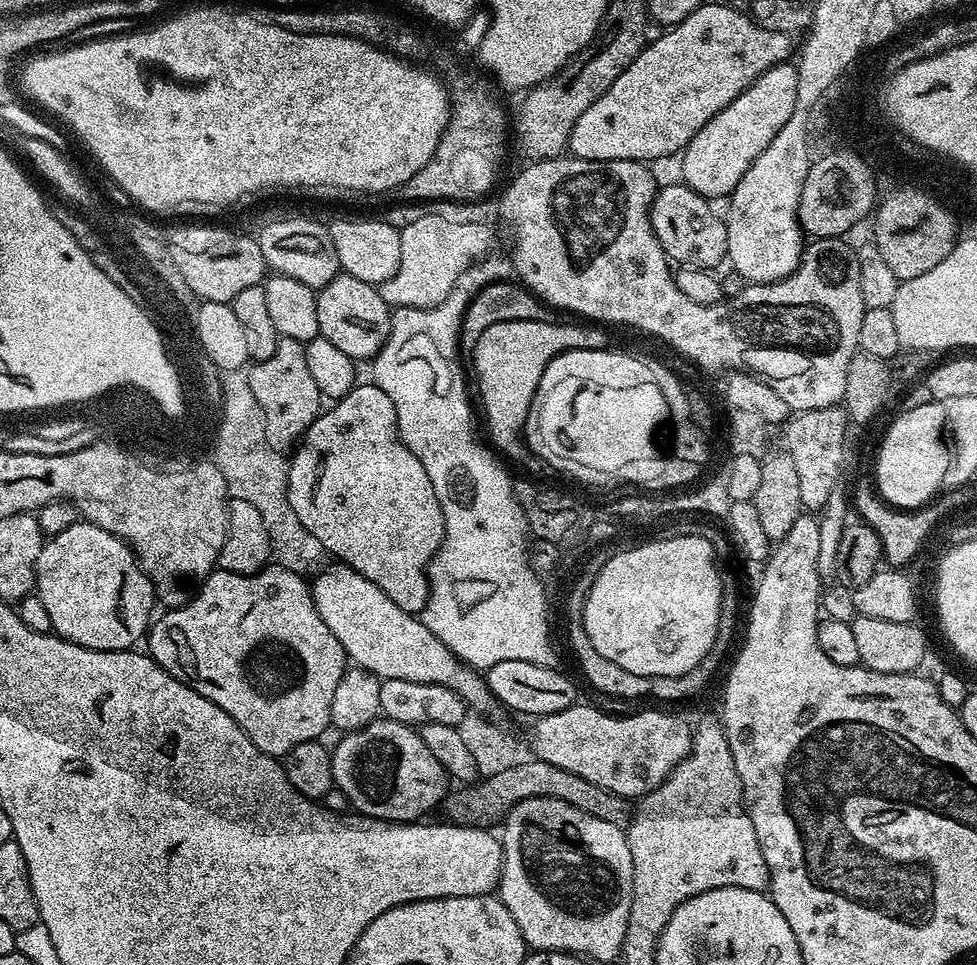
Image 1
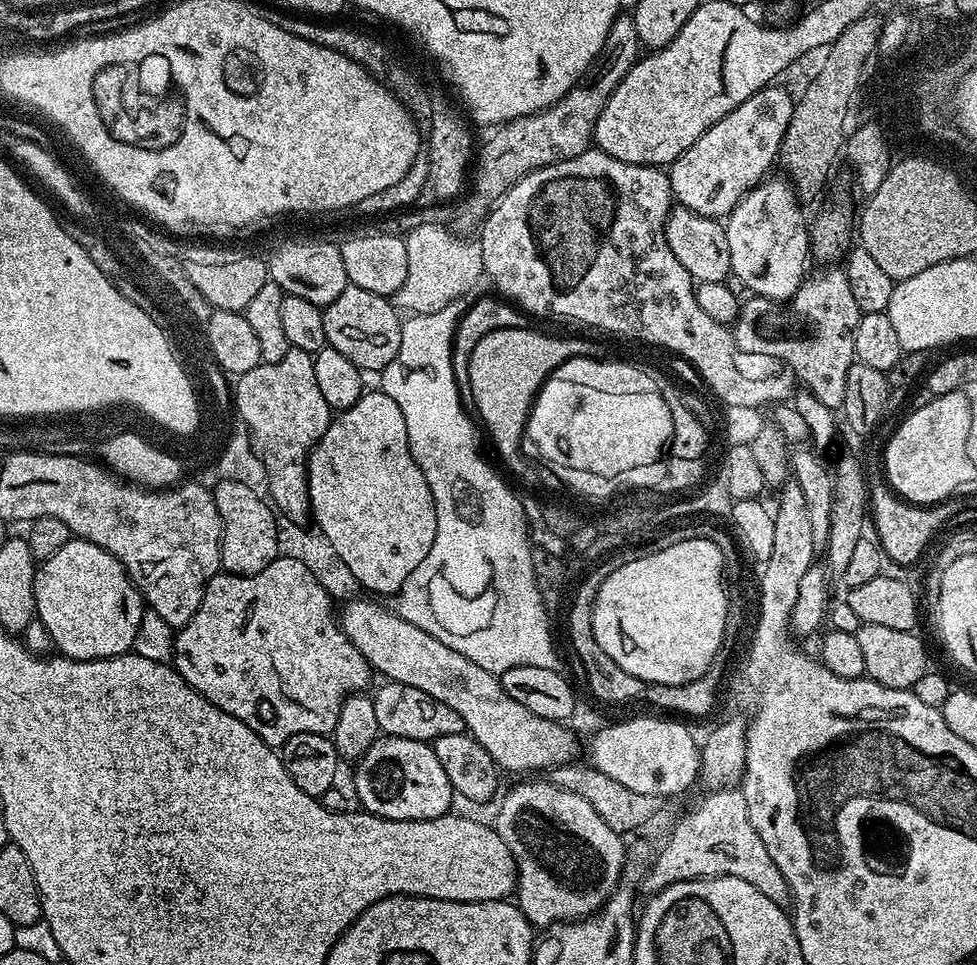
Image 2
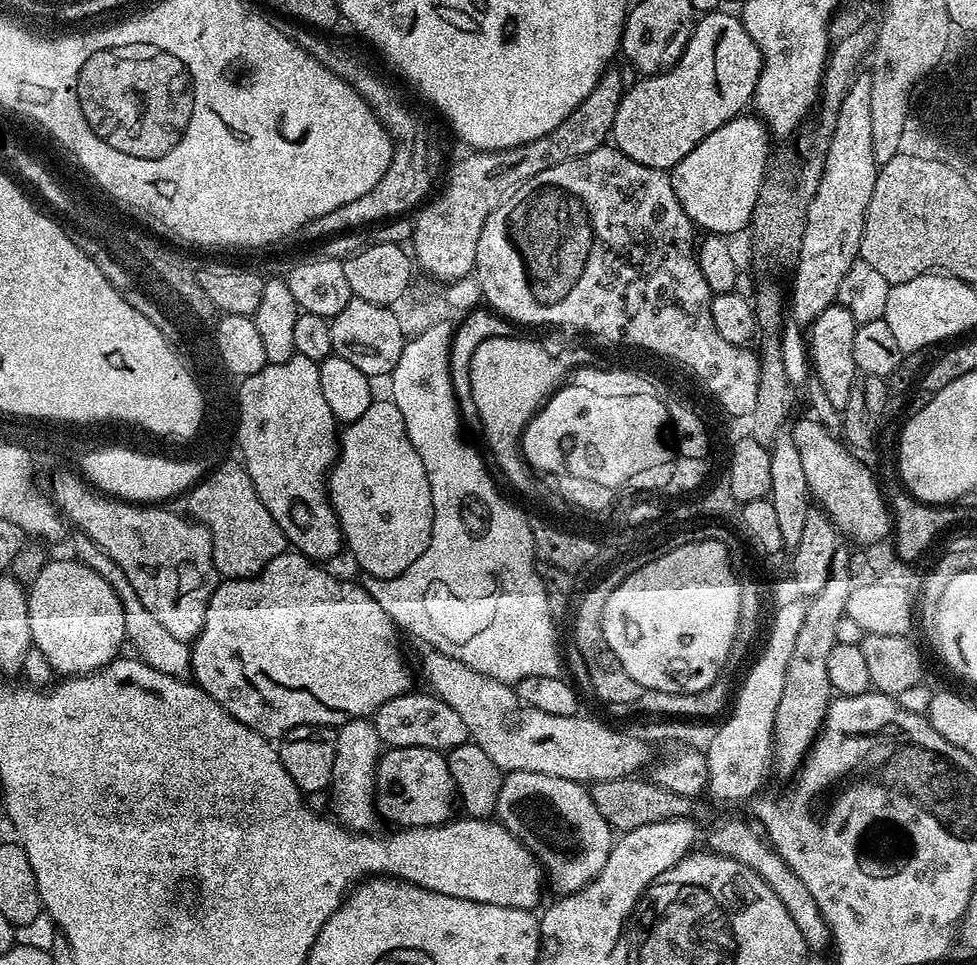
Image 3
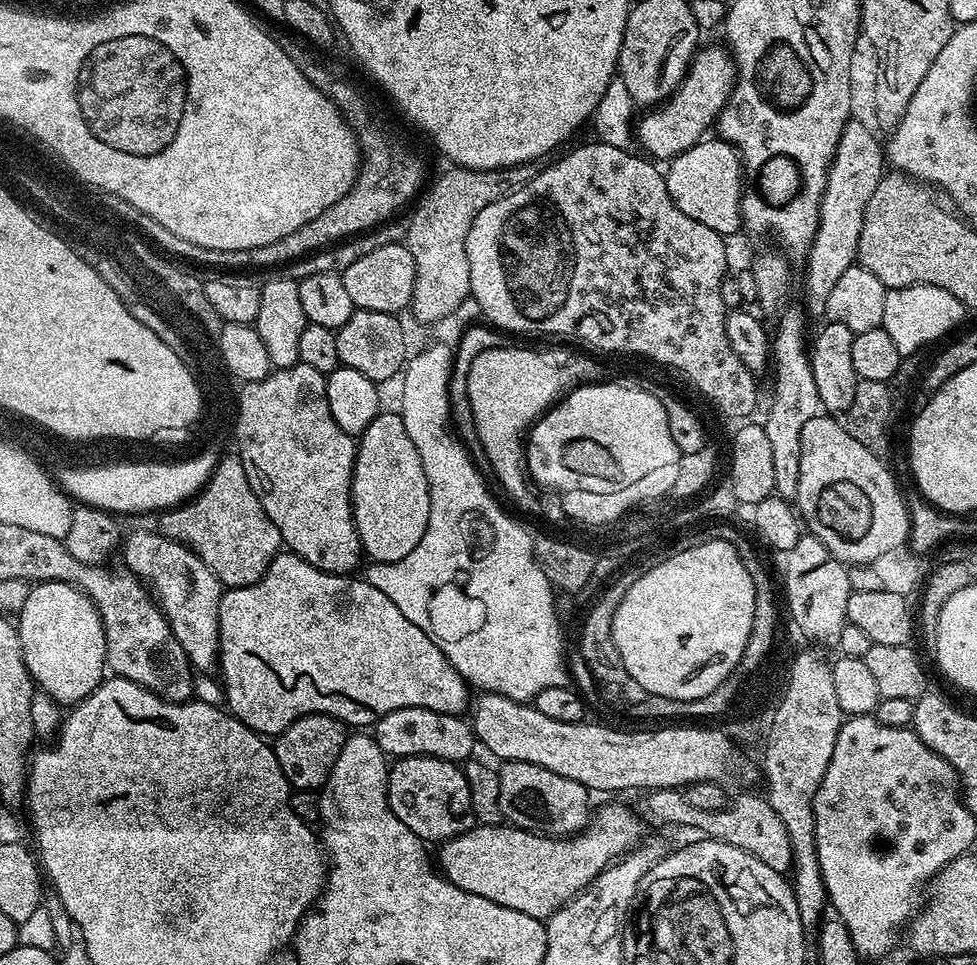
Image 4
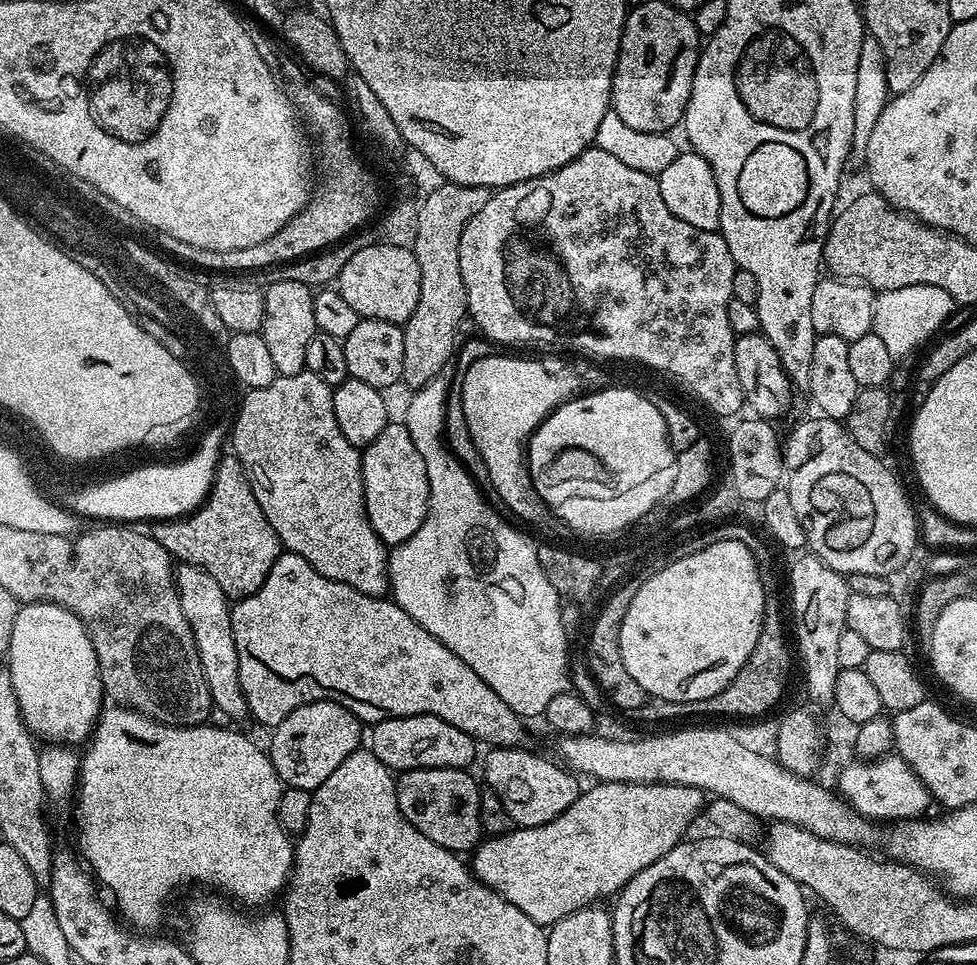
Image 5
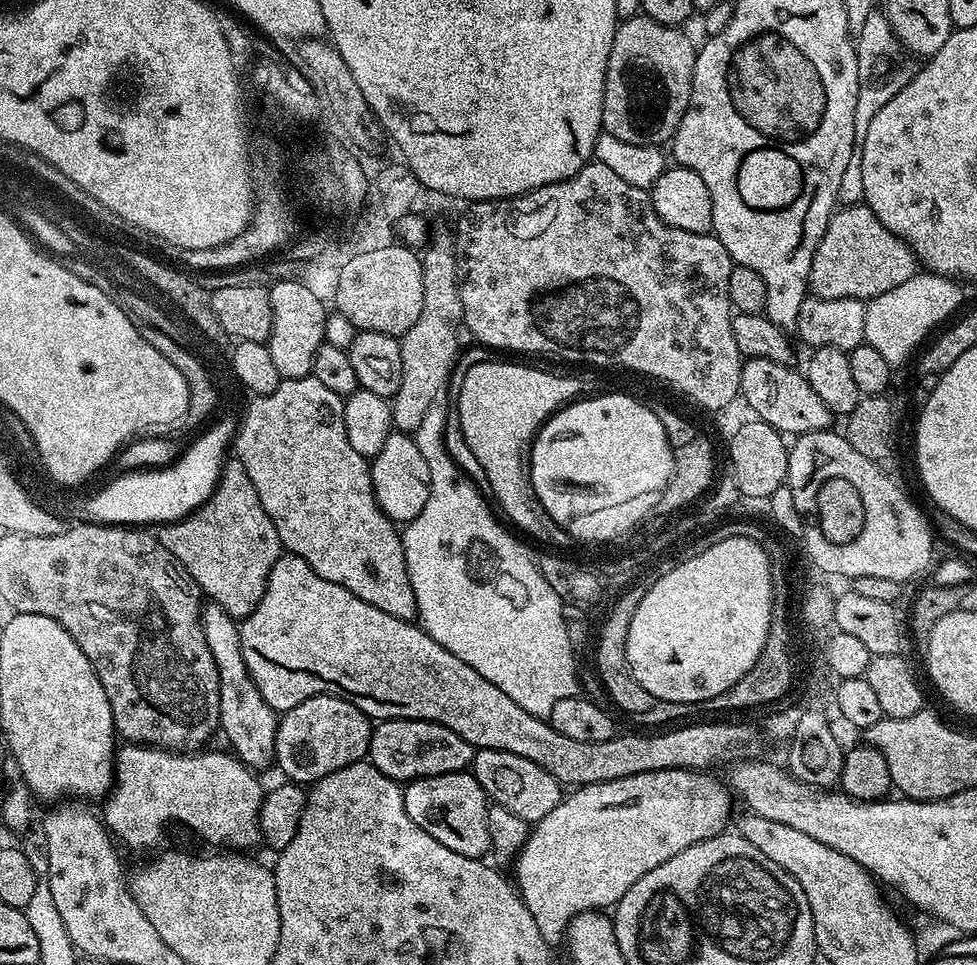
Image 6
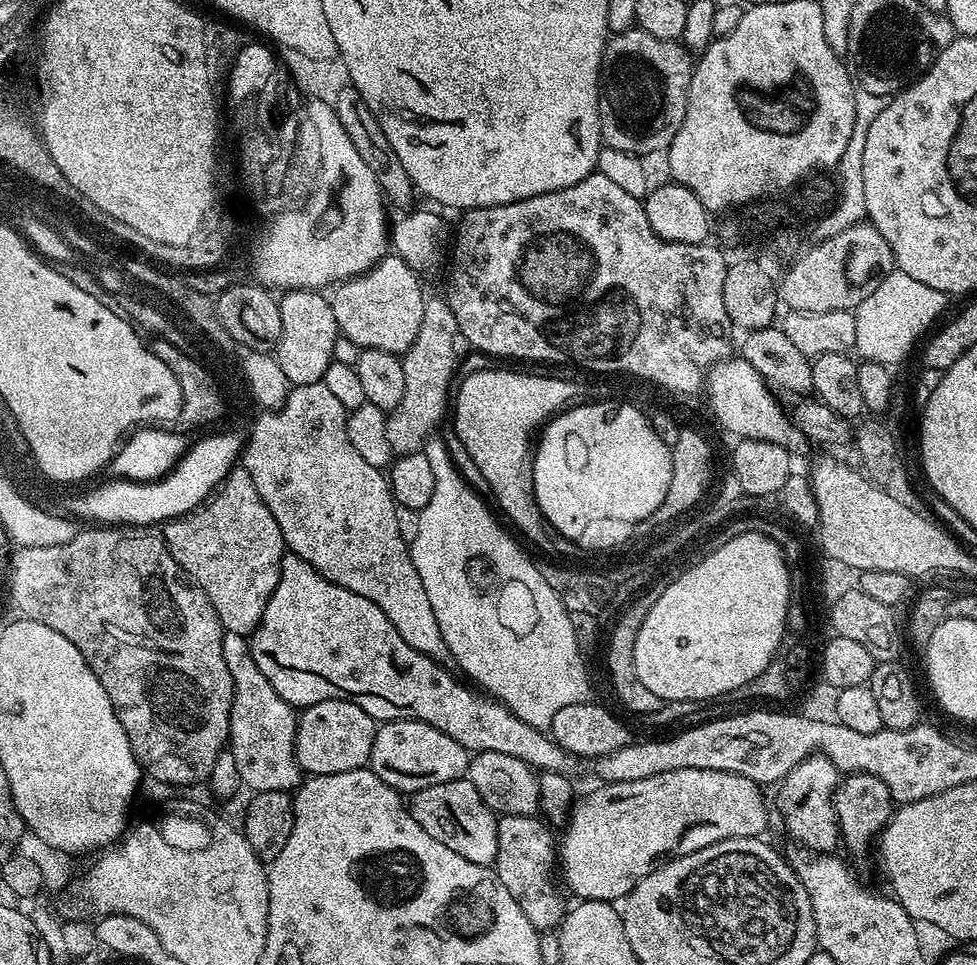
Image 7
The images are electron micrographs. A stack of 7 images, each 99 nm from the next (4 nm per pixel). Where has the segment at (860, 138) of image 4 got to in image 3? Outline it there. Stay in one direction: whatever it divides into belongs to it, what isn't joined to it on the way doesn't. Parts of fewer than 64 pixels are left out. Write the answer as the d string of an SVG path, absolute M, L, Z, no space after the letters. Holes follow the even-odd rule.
M871 71L857 73L855 81L847 91L835 120L834 134L826 154L818 194L807 212L803 228L799 258L794 265L796 276L792 284L794 292L788 300L790 318L804 328L811 327L823 310L837 299L838 287L850 266L859 259L862 229L865 225L866 209L874 194L879 165L874 158L873 134L871 133Z

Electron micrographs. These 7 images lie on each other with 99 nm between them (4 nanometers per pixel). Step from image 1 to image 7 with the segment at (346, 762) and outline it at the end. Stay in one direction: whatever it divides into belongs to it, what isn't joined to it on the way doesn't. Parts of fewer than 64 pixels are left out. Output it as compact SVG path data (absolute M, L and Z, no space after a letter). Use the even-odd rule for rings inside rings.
M466 778L454 782L442 782L438 786L426 786L426 790L411 793L410 811L414 822L430 834L430 838L438 838L442 846L450 846L454 854L462 854L466 862L474 862L485 866L496 863L498 854L498 819L482 802L478 790Z

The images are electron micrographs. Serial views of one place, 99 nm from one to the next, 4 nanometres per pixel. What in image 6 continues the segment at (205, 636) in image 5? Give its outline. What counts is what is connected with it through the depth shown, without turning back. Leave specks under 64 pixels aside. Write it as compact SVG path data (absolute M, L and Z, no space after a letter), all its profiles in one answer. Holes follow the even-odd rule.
M208 602L203 605L200 621L206 634L206 646L210 646L210 654L214 654L214 666L218 666L218 686L220 687L220 727L232 743L232 752L253 770L272 768L276 758L276 725L278 714L270 706L262 694L258 694L258 686L250 678L250 670L246 670L246 658L242 658L242 642L240 641L239 623L222 606Z

